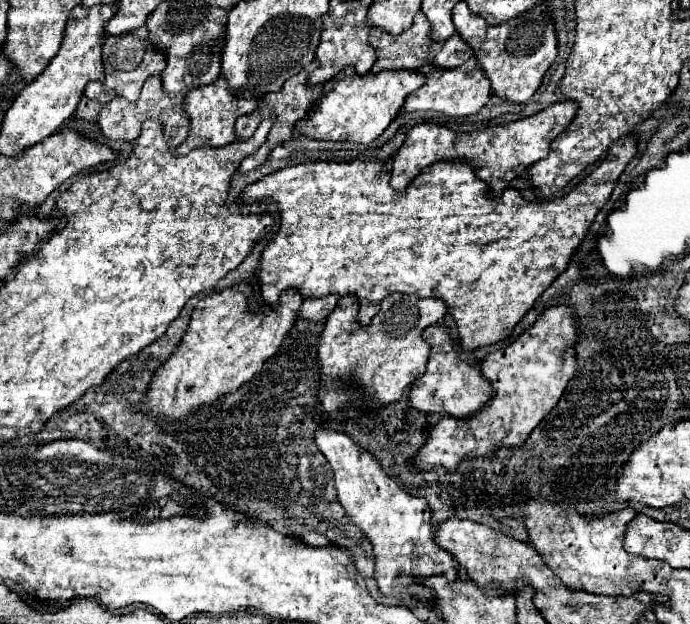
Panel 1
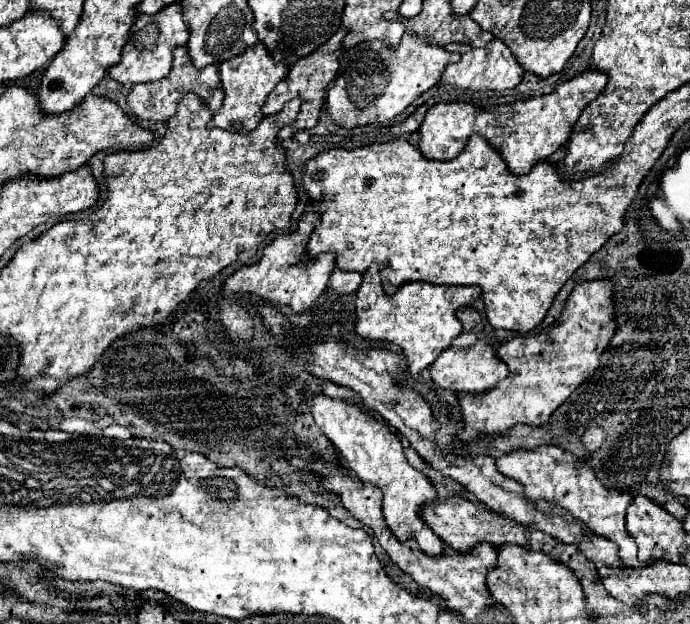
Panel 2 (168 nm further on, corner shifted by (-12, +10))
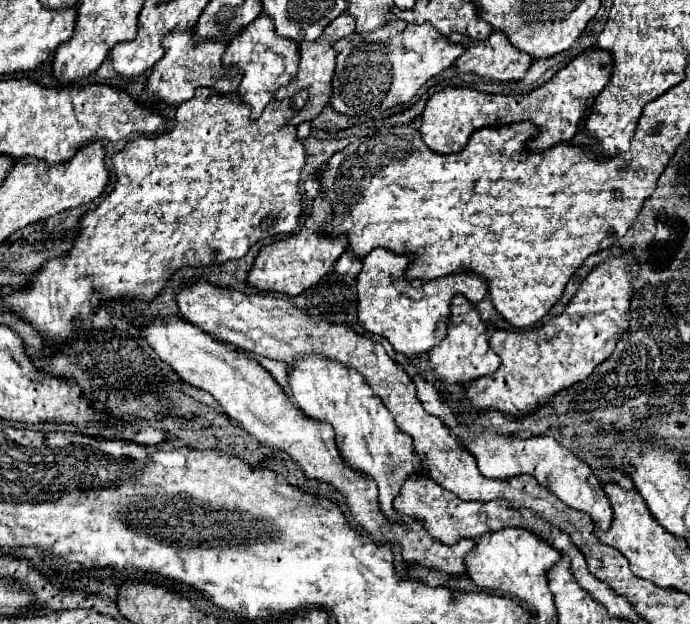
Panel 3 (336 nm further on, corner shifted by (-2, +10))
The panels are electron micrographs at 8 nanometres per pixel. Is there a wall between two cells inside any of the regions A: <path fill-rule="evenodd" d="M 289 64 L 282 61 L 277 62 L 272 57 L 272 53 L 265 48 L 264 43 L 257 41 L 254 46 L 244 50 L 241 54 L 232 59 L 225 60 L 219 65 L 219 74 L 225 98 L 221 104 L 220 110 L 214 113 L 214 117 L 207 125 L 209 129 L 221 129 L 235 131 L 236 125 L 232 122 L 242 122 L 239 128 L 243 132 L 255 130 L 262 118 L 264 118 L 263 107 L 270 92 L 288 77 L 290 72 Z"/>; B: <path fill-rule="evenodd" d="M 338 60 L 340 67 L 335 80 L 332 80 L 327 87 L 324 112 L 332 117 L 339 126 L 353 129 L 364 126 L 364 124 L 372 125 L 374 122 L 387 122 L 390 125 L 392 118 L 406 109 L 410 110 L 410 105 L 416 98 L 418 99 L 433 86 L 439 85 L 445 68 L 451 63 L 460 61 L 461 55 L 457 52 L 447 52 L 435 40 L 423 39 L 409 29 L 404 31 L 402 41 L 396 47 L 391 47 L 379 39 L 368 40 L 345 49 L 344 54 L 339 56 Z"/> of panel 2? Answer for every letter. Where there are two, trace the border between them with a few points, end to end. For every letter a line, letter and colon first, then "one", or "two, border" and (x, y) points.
A: one
B: one

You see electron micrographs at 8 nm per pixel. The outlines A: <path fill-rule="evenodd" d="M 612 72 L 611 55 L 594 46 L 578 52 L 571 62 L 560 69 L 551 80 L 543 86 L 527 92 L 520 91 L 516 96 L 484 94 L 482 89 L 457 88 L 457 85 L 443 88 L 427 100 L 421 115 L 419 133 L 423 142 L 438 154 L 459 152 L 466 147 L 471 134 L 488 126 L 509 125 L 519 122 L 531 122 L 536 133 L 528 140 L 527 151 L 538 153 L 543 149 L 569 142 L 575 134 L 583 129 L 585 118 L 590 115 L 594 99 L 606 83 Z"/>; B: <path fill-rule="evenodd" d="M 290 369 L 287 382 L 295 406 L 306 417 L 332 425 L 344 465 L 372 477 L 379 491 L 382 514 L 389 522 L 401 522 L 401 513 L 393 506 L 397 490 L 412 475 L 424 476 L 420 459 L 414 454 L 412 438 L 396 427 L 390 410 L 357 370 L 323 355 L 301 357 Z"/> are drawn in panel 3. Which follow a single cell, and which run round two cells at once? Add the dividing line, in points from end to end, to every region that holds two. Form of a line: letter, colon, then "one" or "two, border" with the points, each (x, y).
A: one
B: one

